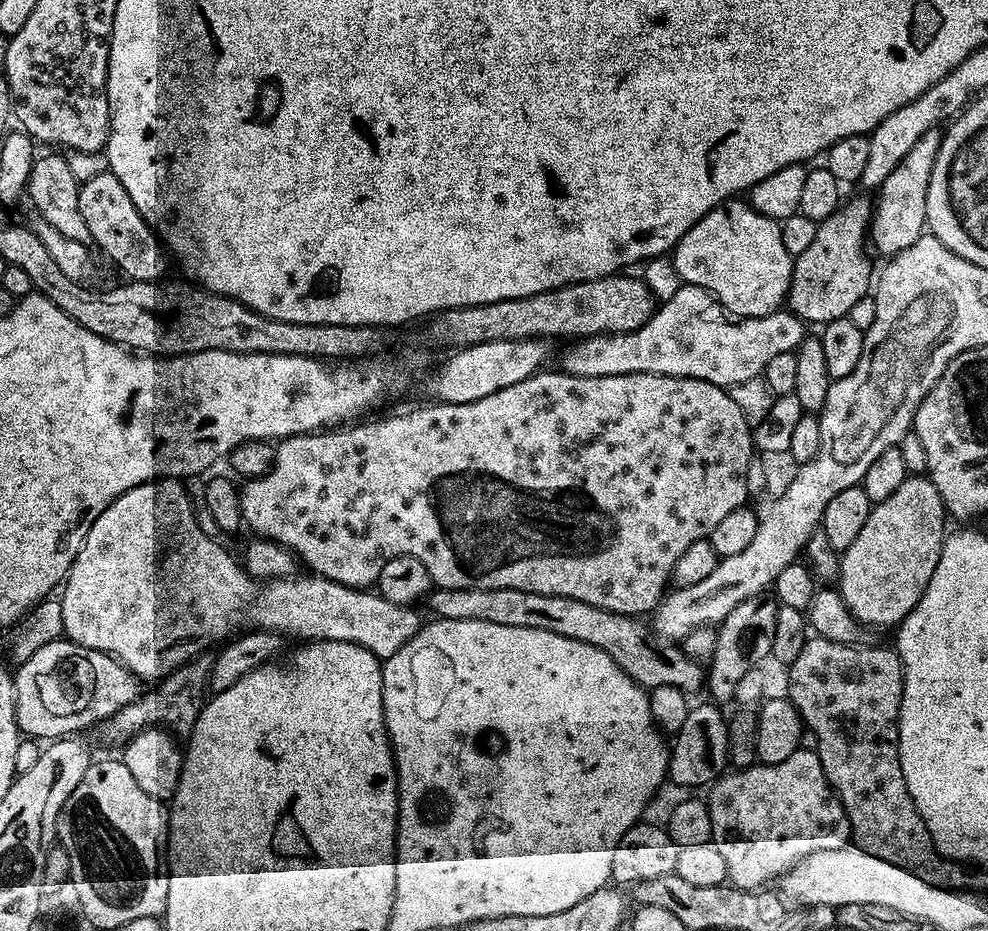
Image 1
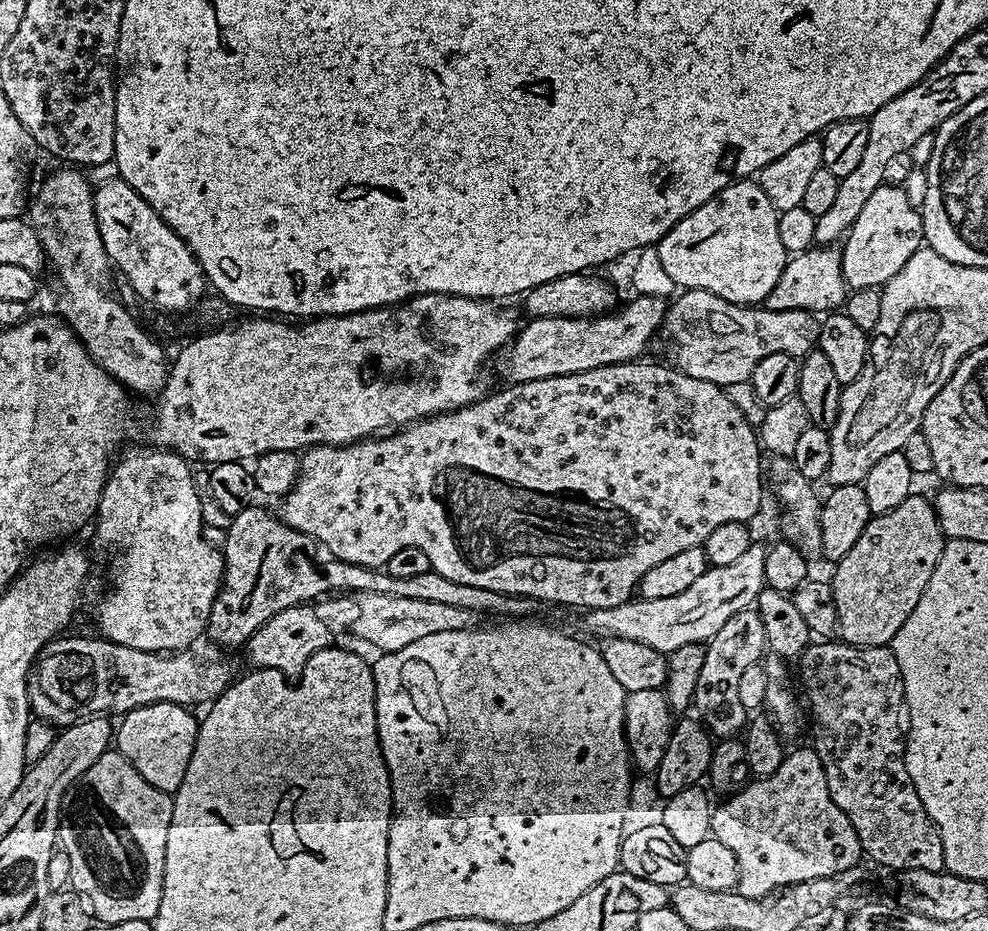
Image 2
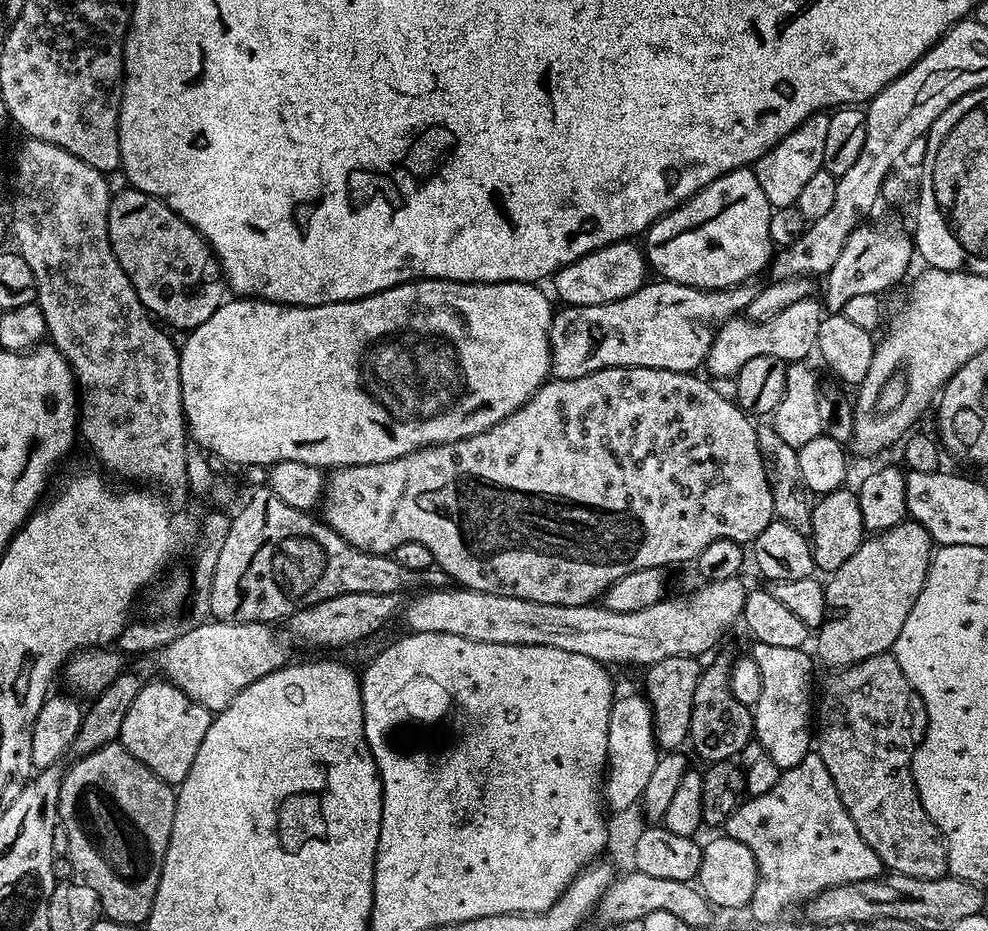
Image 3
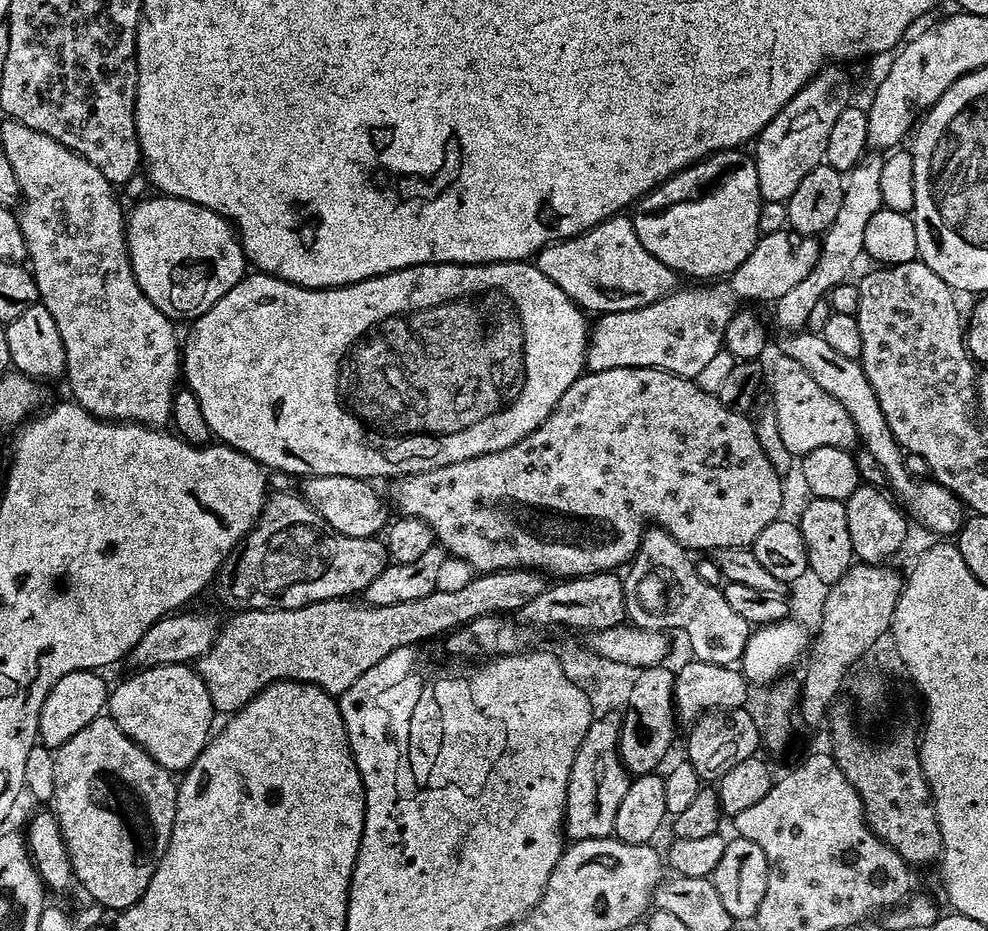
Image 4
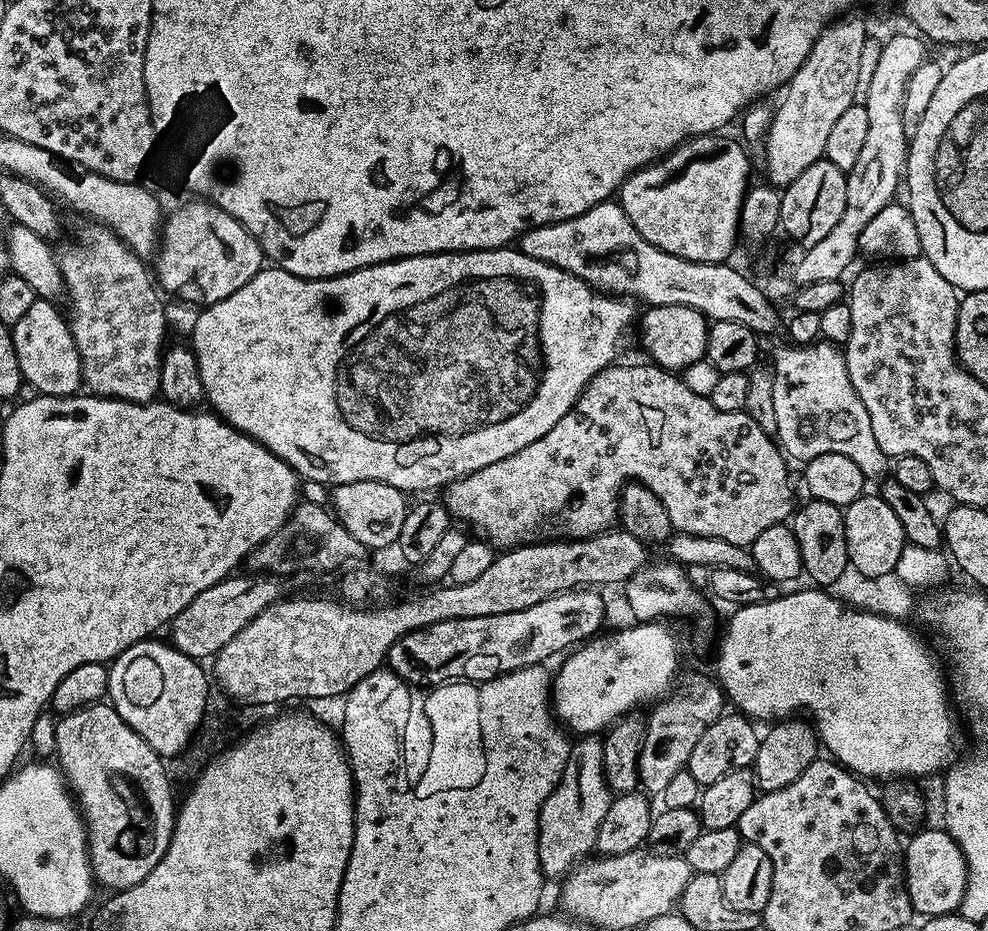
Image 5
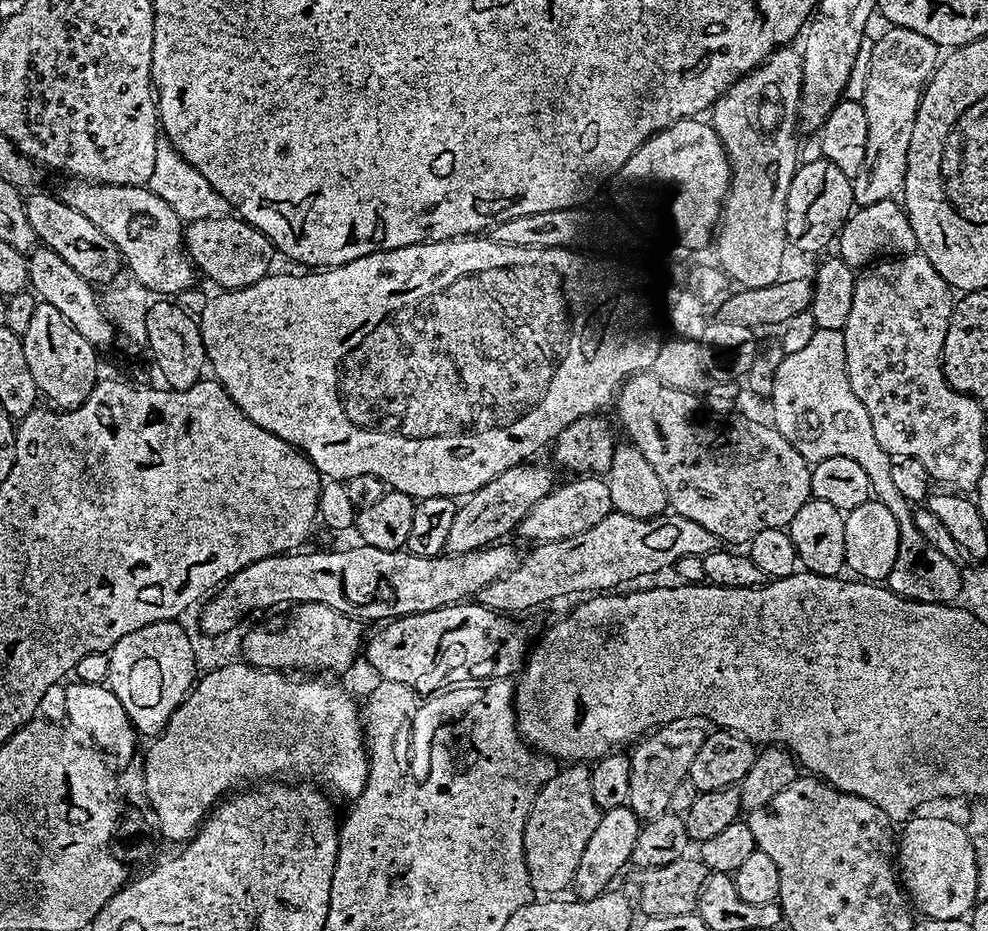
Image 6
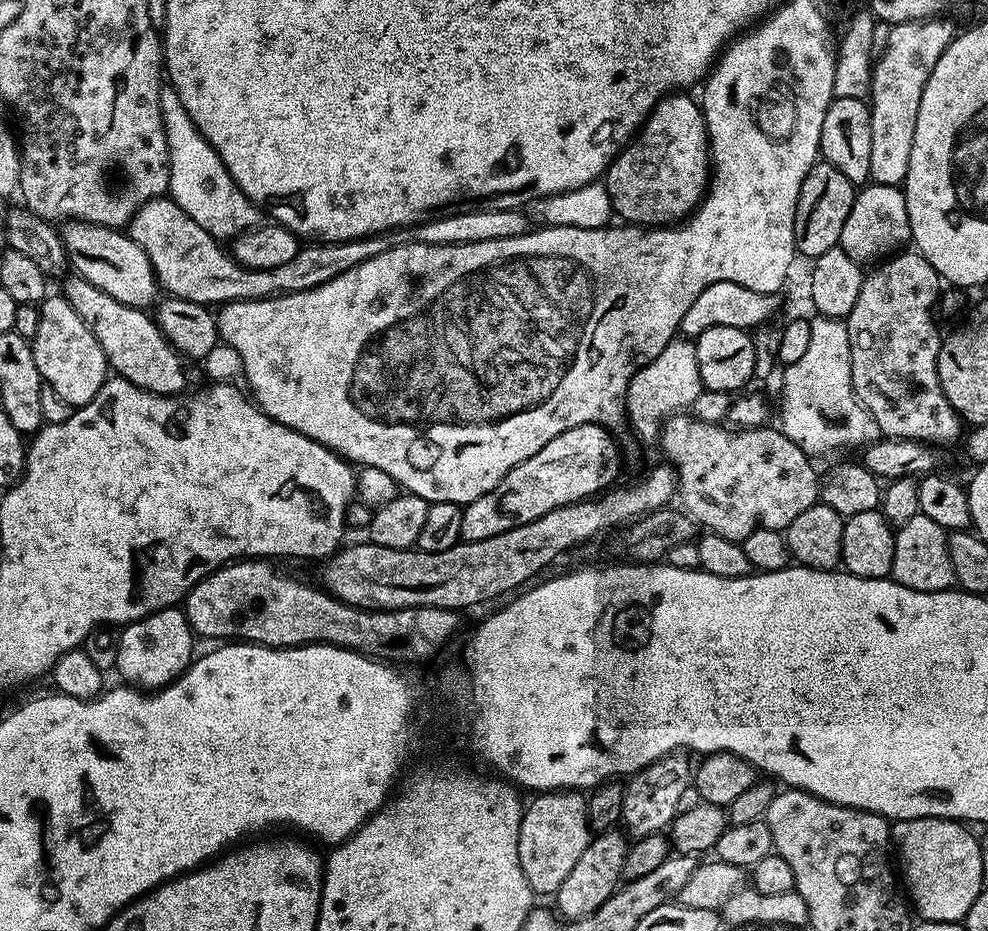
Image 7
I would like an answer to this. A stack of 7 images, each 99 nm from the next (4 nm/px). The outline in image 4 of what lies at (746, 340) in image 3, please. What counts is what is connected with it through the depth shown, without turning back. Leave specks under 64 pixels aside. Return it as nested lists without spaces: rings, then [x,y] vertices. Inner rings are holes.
[[[868,154],[847,173],[842,210],[838,210],[838,218],[834,218],[828,231],[823,233],[820,240],[820,257],[814,270],[810,270],[810,274],[806,274],[806,278],[802,278],[798,286],[792,287],[787,294],[782,294],[780,300],[775,301],[776,320],[784,330],[803,329],[810,318],[810,310],[818,306],[820,299],[827,297],[832,289],[851,277],[848,275],[851,274],[856,259],[864,252],[863,234],[866,231],[866,224],[875,212],[882,208],[879,194],[882,166],[883,159],[879,155]]]

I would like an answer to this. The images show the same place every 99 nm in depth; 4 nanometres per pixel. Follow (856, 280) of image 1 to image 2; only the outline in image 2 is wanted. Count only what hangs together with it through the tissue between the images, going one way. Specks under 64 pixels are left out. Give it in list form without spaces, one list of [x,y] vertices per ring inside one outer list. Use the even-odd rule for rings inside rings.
[[[813,246],[807,252],[795,253],[782,270],[778,286],[770,290],[763,307],[778,310],[802,310],[813,314],[831,314],[843,305],[850,289],[844,282],[841,249],[836,246]]]

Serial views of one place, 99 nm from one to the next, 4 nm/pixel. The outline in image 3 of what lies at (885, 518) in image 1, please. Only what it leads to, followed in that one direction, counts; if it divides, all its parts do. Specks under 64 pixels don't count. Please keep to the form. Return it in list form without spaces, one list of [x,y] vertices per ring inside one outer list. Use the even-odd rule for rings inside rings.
[[[905,518],[890,530],[865,538],[858,550],[854,550],[854,554],[850,554],[850,558],[846,558],[846,562],[842,562],[842,566],[838,566],[838,570],[831,573],[824,584],[828,610],[824,623],[814,632],[815,659],[820,664],[829,664],[829,669],[839,670],[883,652],[891,653],[896,647],[898,634],[902,634],[902,625],[910,610],[914,610],[914,602],[918,602],[918,594],[922,594],[933,551],[934,541],[930,534],[911,518]]]

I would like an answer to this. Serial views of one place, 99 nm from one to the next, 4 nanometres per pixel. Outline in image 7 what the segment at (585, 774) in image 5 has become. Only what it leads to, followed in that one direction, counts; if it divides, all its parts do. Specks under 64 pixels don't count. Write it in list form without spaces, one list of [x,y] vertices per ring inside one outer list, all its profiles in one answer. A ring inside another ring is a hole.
[[[576,790],[541,792],[531,799],[524,808],[518,830],[518,862],[533,893],[555,894],[558,886],[566,882],[566,874],[574,870],[578,858],[582,858],[582,850],[586,850],[588,845],[588,801]]]

